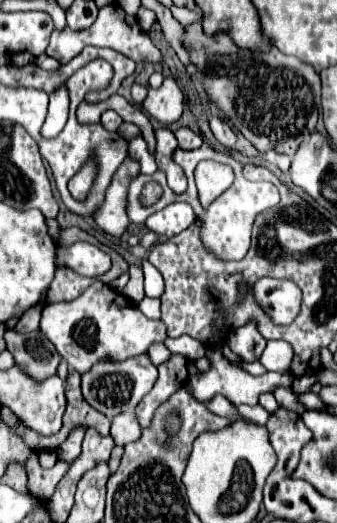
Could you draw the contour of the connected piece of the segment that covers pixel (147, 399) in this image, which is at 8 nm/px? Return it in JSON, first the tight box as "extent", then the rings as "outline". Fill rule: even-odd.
{"extent":[136,354,186,428],"outline":[[[172,354],[168,362],[158,366],[158,380],[156,386],[142,398],[142,402],[136,406],[136,416],[140,420],[142,428],[148,428],[154,418],[154,410],[164,404],[180,386],[186,384],[186,358],[180,354]]]}

